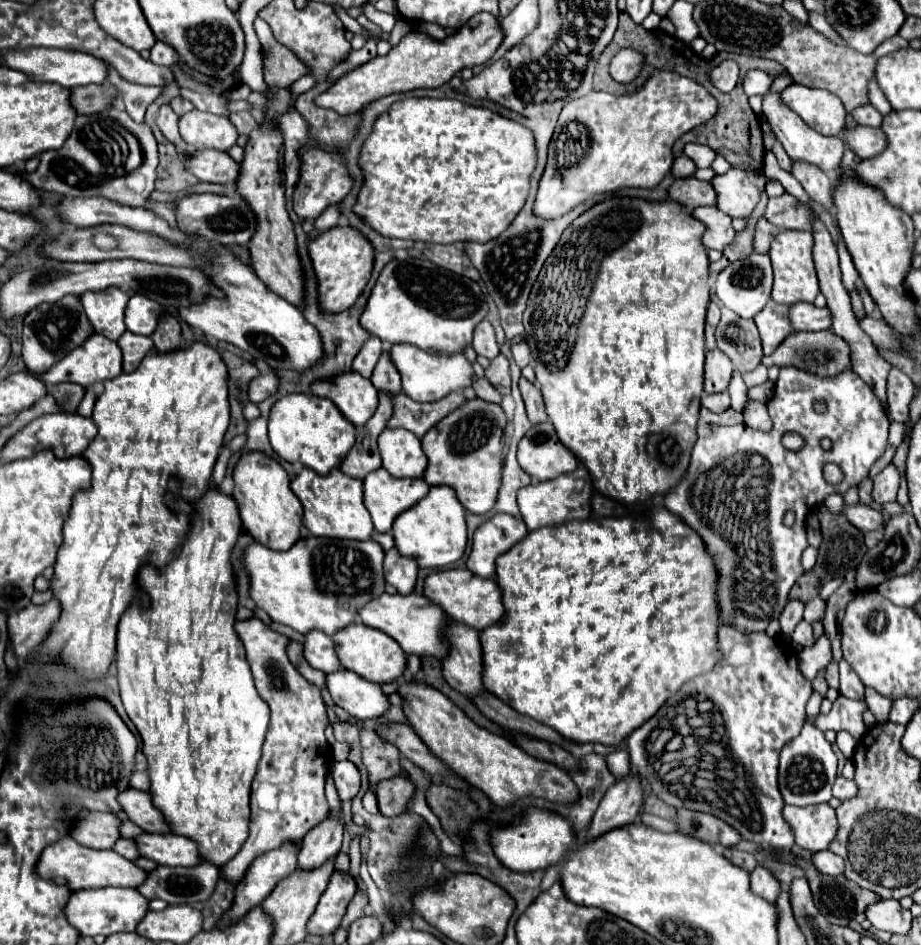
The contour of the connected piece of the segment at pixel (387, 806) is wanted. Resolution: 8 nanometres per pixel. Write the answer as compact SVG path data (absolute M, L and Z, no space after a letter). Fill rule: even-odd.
M395 777L389 781L381 781L375 789L375 795L379 803L379 813L385 817L395 817L407 809L413 795L413 785L403 777Z

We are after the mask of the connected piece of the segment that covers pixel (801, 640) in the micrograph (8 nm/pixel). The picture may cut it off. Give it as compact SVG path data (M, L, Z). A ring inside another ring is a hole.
M801 621L795 631L793 631L793 641L801 647L813 647L815 645L815 637L813 637L813 629L807 621Z

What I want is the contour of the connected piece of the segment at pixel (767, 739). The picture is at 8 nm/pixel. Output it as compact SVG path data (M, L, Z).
M721 625L719 631L717 631L717 641L719 641L721 657L715 663L715 667L709 673L703 673L703 675L687 681L671 699L667 699L667 703L663 703L663 707L645 725L641 725L639 729L635 729L631 733L631 737L627 739L629 749L631 749L631 765L637 767L637 773L643 779L643 783L653 793L657 793L665 803L673 805L675 809L685 807L685 809L691 809L691 811L711 813L711 815L723 819L725 823L729 823L731 827L735 827L741 833L741 837L747 839L747 841L755 841L755 843L769 845L769 847L779 847L779 849L791 849L795 839L793 839L791 827L783 821L783 815L781 815L785 803L783 803L783 797L777 789L777 765L779 765L779 751L783 749L783 745L787 745L791 739L795 739L799 735L799 731L805 723L805 705L807 705L807 699L813 693L811 681L807 681L797 667L797 651L791 645L769 637L767 633L745 635L745 633L739 633L739 631L731 629L729 625L727 627Z

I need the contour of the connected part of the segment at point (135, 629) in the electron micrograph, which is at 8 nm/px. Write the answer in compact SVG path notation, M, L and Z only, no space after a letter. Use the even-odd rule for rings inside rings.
M209 487L195 505L193 529L179 555L163 571L149 565L139 573L139 587L151 597L151 607L143 609L139 601L133 601L117 631L121 701L143 739L151 801L163 813L169 831L195 841L199 857L217 867L233 859L247 841L249 791L269 725L269 707L255 689L243 645L233 631L237 591L229 555L239 533L237 503L233 497Z

